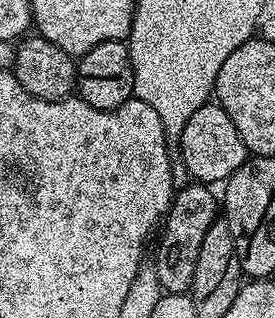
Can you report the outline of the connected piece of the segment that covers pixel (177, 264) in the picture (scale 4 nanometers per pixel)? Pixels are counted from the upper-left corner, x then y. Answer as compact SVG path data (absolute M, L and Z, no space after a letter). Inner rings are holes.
M189 184L175 191L172 206L162 223L160 247L156 250L154 261L161 291L169 294L187 294L192 289L194 268L198 268L198 252L202 252L202 240L206 228L217 221L218 198L211 194L204 184ZM164 229L164 231L162 231Z

